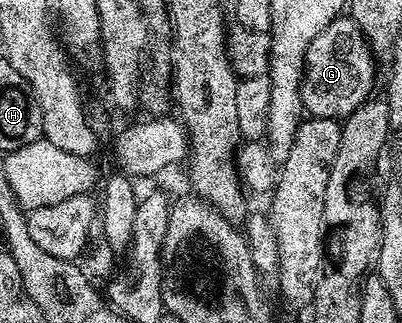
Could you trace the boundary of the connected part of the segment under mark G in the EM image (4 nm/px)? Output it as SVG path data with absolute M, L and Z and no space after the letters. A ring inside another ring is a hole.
M341 16L334 21L318 36L314 36L314 44L306 52L304 61L304 82L300 85L300 95L304 101L305 111L313 118L334 118L343 120L359 108L362 103L373 97L372 89L376 86L376 62L372 47L368 45L364 33L351 16Z

